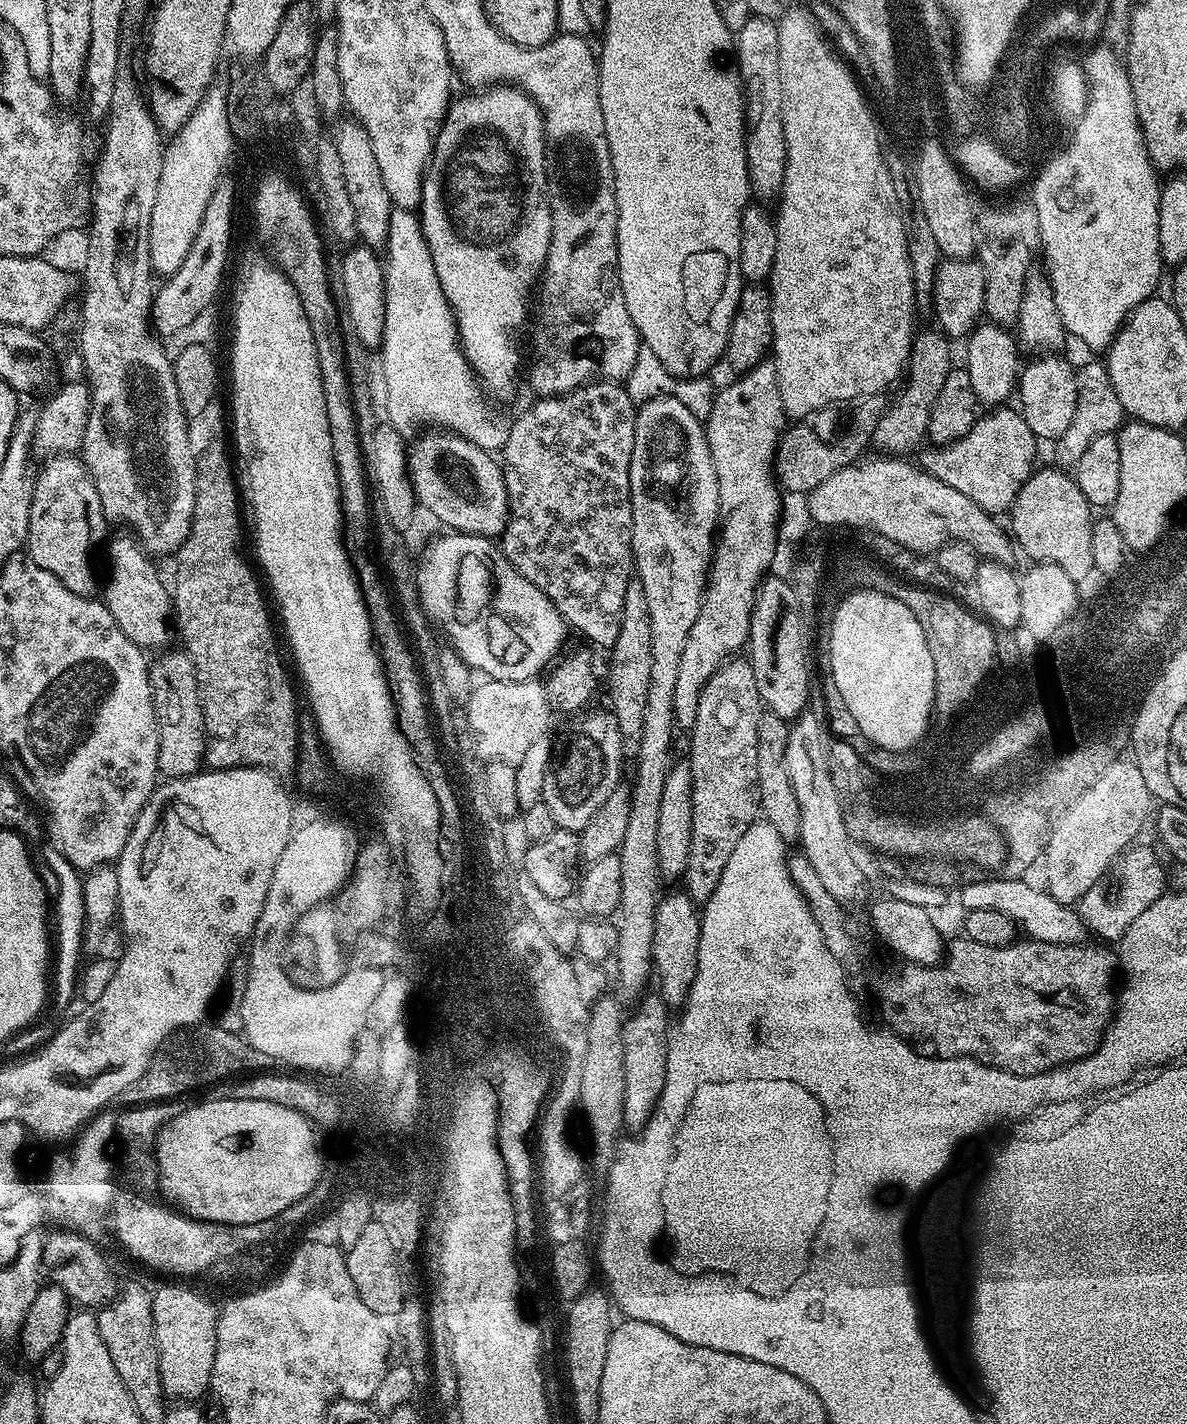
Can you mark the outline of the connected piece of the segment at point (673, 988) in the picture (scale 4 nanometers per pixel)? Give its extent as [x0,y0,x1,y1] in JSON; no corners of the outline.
[652,894,701,1009]

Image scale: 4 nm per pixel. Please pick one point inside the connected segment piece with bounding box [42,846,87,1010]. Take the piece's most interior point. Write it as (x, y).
(70, 924)

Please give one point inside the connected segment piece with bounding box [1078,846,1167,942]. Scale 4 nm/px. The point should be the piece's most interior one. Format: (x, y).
(1143, 880)

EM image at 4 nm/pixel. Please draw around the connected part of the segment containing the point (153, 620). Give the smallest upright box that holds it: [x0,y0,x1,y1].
[102,539,174,650]

